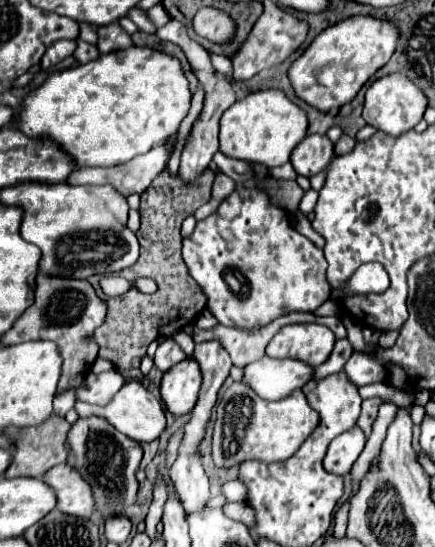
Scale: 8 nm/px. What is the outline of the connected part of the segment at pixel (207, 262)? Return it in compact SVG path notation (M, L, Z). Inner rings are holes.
M252 167L254 179L250 183L236 183L236 189L220 203L216 213L198 221L192 235L182 241L182 259L192 279L208 297L208 311L220 325L238 327L242 331L256 331L276 317L294 311L316 311L330 297L330 283L326 279L324 253L304 235L292 227L290 215L270 203L270 195L260 191L256 183L270 177L268 167Z

